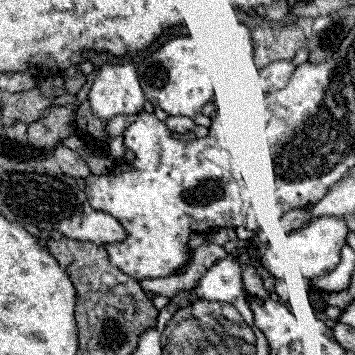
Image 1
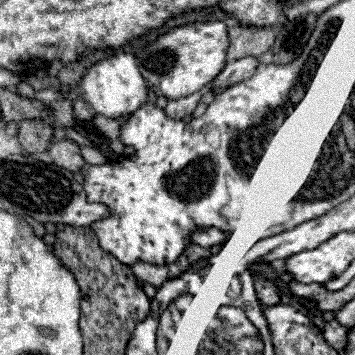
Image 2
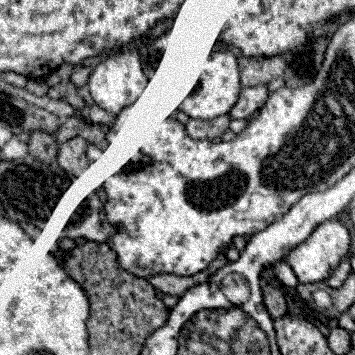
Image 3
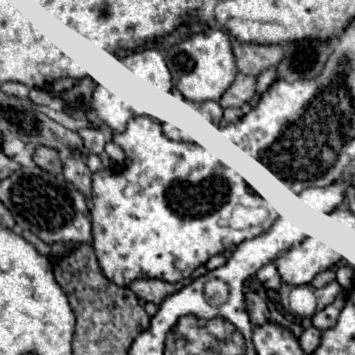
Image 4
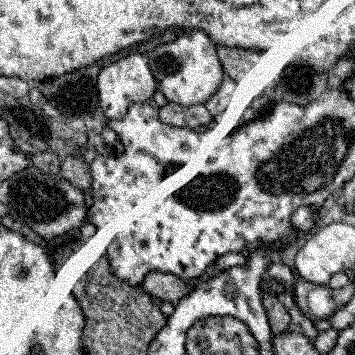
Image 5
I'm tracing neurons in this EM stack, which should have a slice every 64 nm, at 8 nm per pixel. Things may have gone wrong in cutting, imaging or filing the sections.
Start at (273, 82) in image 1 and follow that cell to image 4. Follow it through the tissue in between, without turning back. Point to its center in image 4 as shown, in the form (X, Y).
(245, 88)

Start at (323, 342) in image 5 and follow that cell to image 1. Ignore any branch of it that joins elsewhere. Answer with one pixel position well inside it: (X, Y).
(348, 337)

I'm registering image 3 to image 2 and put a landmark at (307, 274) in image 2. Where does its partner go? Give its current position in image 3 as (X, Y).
(303, 274)

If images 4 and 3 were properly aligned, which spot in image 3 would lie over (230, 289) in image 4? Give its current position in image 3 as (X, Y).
(247, 286)

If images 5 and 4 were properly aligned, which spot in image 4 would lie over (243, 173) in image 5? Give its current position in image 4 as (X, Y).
(232, 178)

